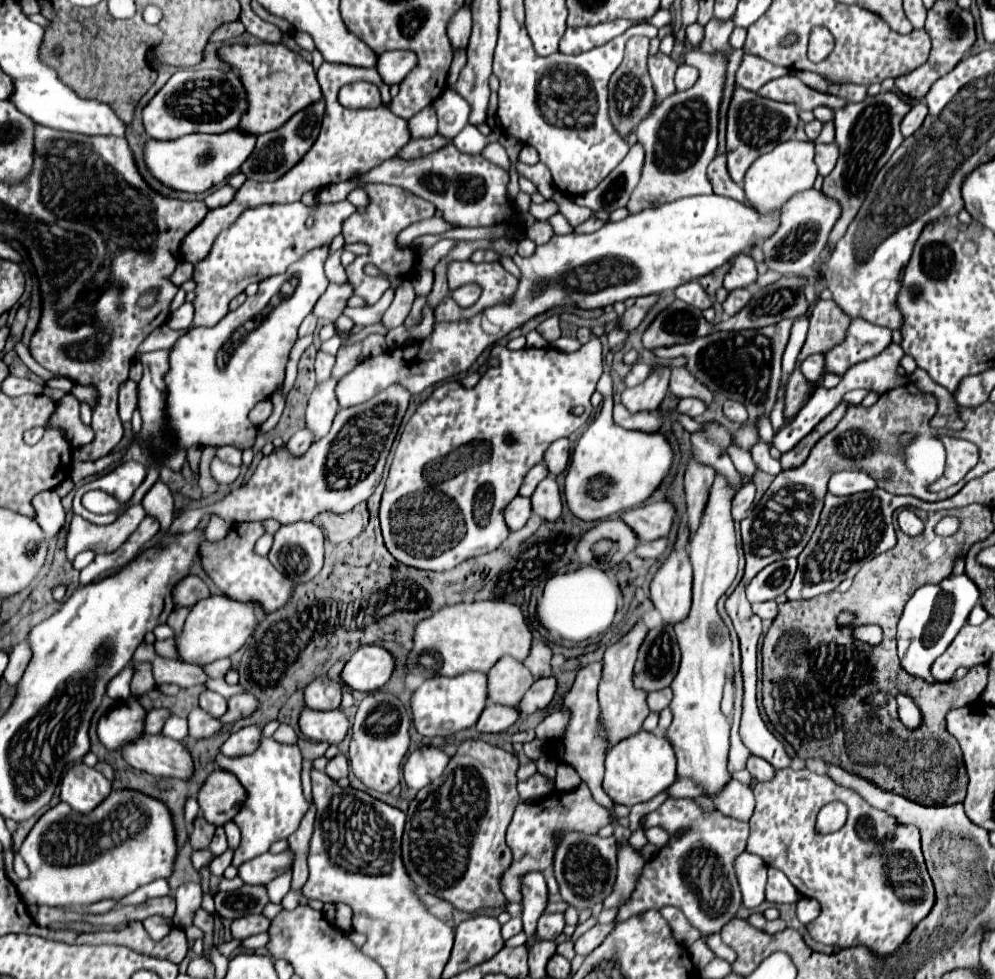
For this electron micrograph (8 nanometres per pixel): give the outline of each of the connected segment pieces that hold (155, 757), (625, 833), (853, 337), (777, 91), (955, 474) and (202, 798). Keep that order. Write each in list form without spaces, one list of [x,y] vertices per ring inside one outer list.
[[[144,733],[144,737],[140,737],[136,743],[126,745],[122,755],[134,769],[158,777],[174,777],[184,781],[192,779],[192,753],[188,753],[180,741],[172,741],[162,733]]]
[[[612,811],[612,817],[614,817],[614,821],[612,821],[614,837],[618,841],[618,879],[616,879],[614,891],[604,901],[604,909],[614,909],[622,901],[628,901],[632,897],[632,889],[636,889],[636,877],[640,877],[640,869],[644,869],[644,865],[646,865],[646,859],[628,841],[630,829],[616,825],[614,811]]]
[[[852,321],[844,343],[826,353],[826,371],[844,375],[852,365],[880,355],[892,343],[892,331],[866,321]]]
[[[786,75],[786,77],[780,77],[780,79],[768,81],[758,91],[758,95],[766,97],[766,99],[784,101],[784,103],[794,103],[798,109],[804,109],[804,111],[812,111],[818,105],[824,105],[824,107],[830,107],[832,111],[836,111],[836,109],[846,105],[846,101],[840,99],[840,97],[818,93],[818,91],[810,89],[796,75]]]
[[[948,435],[940,437],[940,441],[946,447],[948,461],[946,461],[944,475],[936,483],[930,485],[930,489],[934,489],[934,491],[946,489],[946,487],[958,483],[978,461],[978,447],[974,443],[956,439],[956,437],[948,437]]]
[[[214,769],[210,773],[210,777],[206,779],[206,783],[202,785],[200,793],[198,793],[198,803],[202,809],[202,815],[206,821],[214,823],[214,825],[224,825],[228,821],[232,821],[232,817],[236,817],[236,813],[240,811],[240,805],[246,801],[246,793],[244,787],[232,777],[232,773],[228,773],[226,769]]]

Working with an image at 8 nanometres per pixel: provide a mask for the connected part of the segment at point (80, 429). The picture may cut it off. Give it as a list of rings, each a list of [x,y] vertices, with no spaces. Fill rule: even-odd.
[[[70,393],[56,403],[56,413],[52,413],[48,425],[60,429],[72,447],[86,445],[94,439],[92,427],[84,425],[80,419],[80,401]]]

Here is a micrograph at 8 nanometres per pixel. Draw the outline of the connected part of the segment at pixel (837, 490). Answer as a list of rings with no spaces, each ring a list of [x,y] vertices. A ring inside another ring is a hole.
[[[838,471],[830,477],[828,493],[832,495],[854,495],[860,491],[870,491],[876,487],[876,481],[864,471]]]

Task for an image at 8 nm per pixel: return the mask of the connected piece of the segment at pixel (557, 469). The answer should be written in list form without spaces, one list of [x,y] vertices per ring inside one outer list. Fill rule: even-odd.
[[[558,439],[554,441],[548,451],[544,453],[544,465],[552,475],[560,475],[568,467],[570,459],[570,441],[568,439]]]

